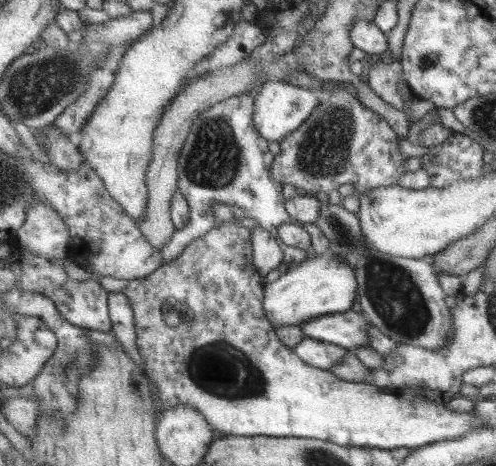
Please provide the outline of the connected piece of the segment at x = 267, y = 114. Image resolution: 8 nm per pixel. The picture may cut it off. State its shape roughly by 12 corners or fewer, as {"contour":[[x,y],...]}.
{"contour":[[270,78],[257,95],[257,131],[280,142],[319,106],[308,88]]}

